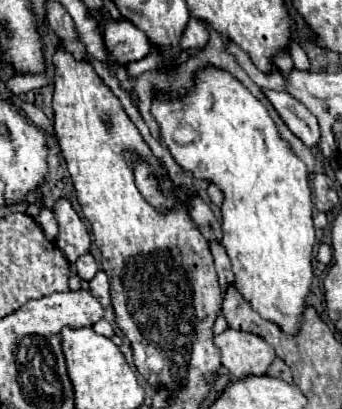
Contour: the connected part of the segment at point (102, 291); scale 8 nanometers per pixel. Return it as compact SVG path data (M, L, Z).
M97 272L97 276L89 282L91 286L91 294L101 302L103 308L111 306L111 296L109 296L109 280L105 272Z

